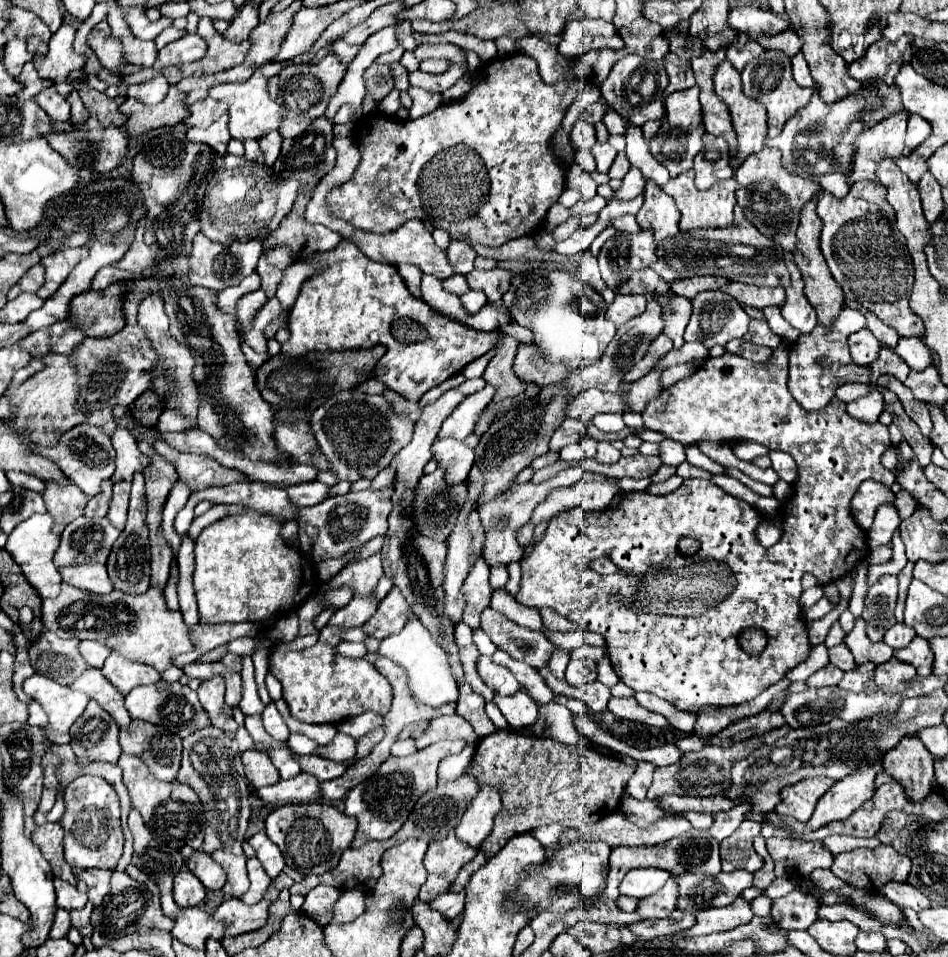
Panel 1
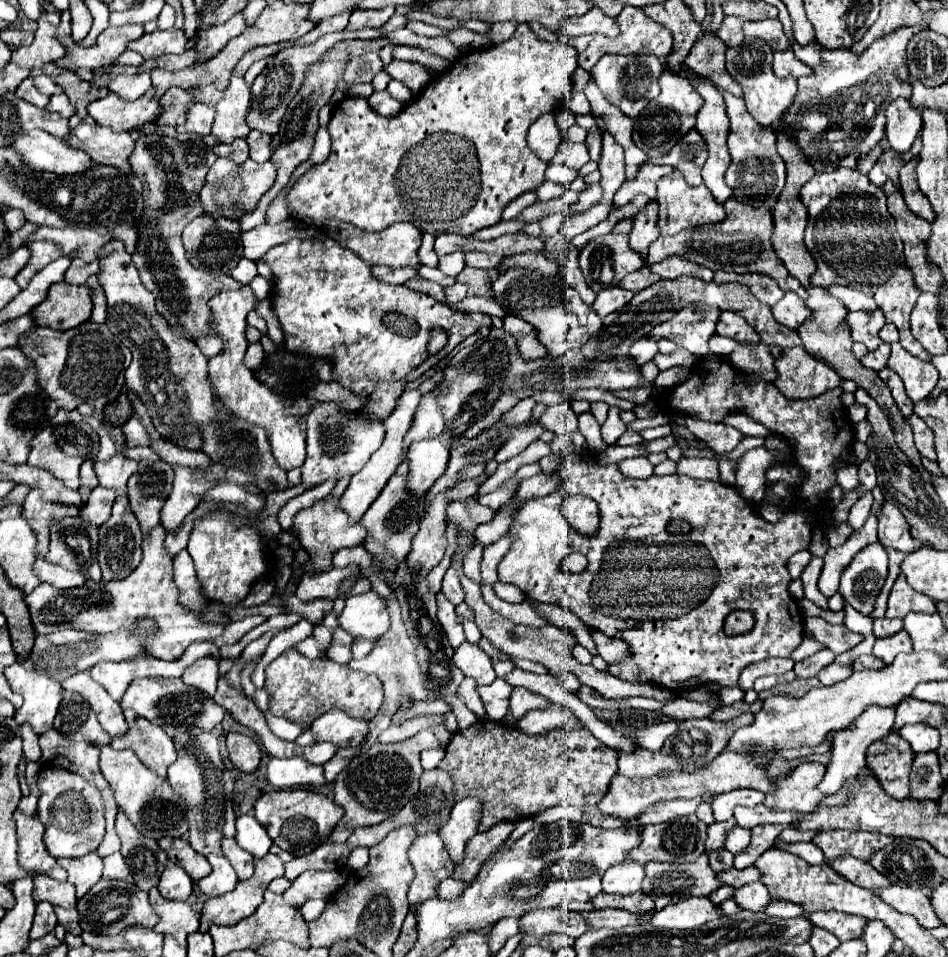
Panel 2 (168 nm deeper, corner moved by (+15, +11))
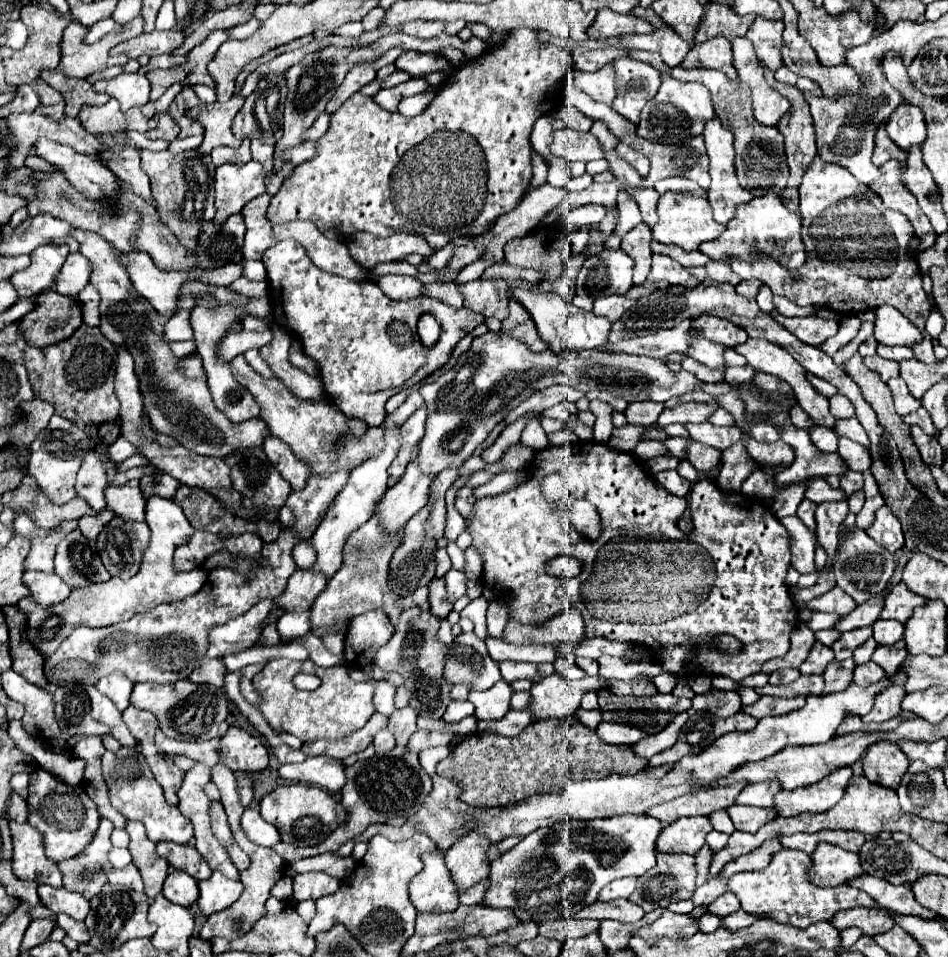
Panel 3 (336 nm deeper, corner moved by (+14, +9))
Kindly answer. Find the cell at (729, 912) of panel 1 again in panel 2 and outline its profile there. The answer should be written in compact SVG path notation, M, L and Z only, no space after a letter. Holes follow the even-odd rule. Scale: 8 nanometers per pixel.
M690 897L686 901L674 903L656 911L652 925L662 929L694 929L722 915L722 907L710 897Z

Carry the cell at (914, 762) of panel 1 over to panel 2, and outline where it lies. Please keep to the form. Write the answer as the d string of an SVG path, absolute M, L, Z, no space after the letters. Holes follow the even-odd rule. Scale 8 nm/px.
M898 733L878 739L866 751L866 765L880 779L884 791L894 799L904 799L910 793L910 769L914 753L910 743Z

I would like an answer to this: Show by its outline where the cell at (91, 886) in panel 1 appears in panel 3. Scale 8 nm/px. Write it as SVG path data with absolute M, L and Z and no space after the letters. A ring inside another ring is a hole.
M101 819L99 821L99 829L97 829L93 841L79 855L57 863L59 871L63 873L63 887L65 889L81 893L85 899L93 899L95 895L101 893L101 889L107 885L107 873L113 869L113 865L107 859L107 855L111 851L111 841L109 841L111 831L113 831L113 823L109 819Z

